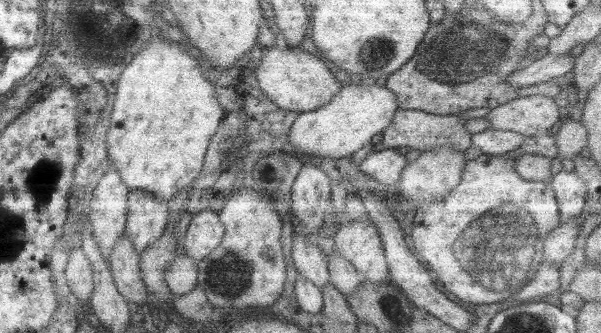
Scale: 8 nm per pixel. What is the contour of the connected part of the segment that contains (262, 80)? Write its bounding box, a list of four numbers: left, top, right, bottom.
[254,44,340,112]

